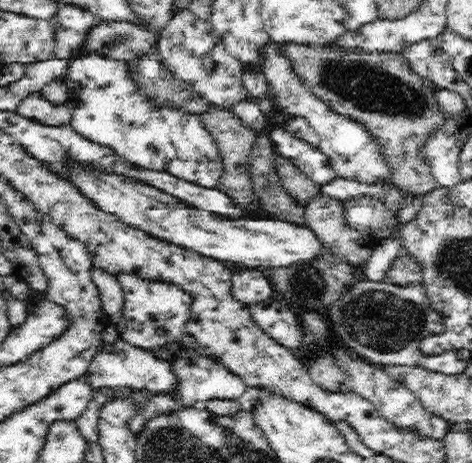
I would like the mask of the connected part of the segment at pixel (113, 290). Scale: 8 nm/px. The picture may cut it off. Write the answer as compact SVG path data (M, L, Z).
M92 267L91 277L100 295L102 310L109 315L111 325L115 326L122 318L124 293L121 284L115 275L97 267Z

